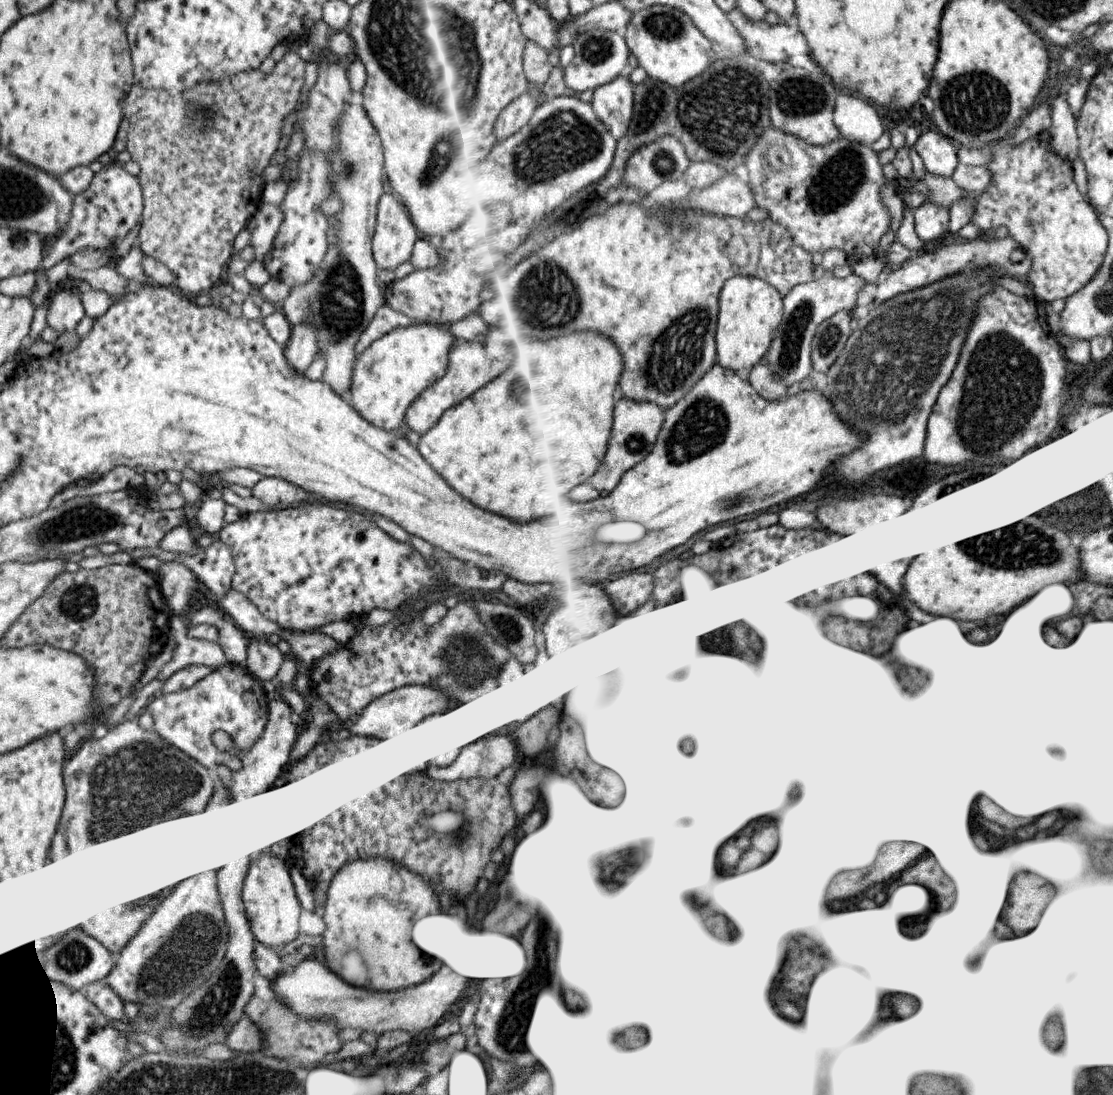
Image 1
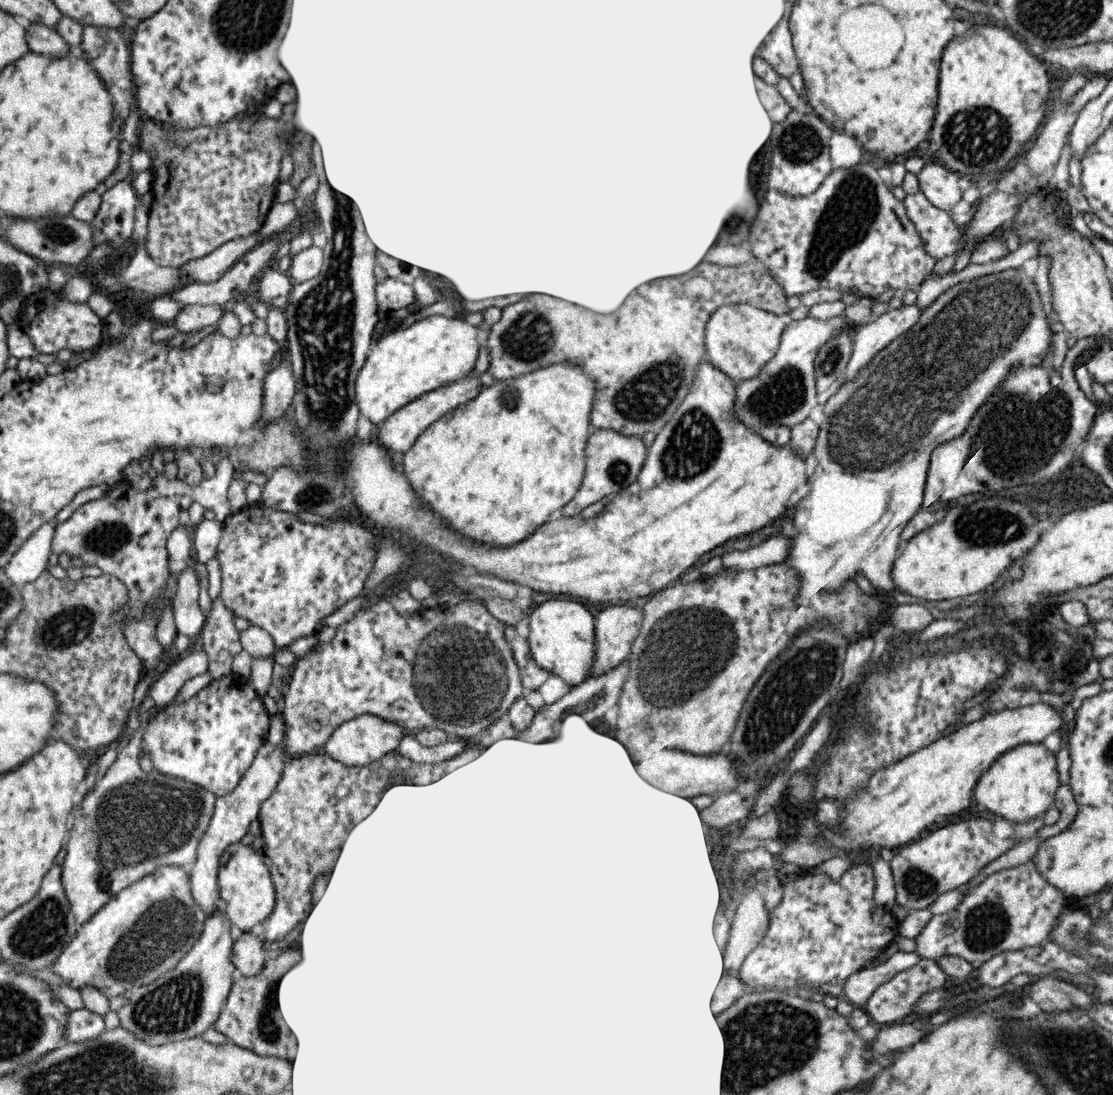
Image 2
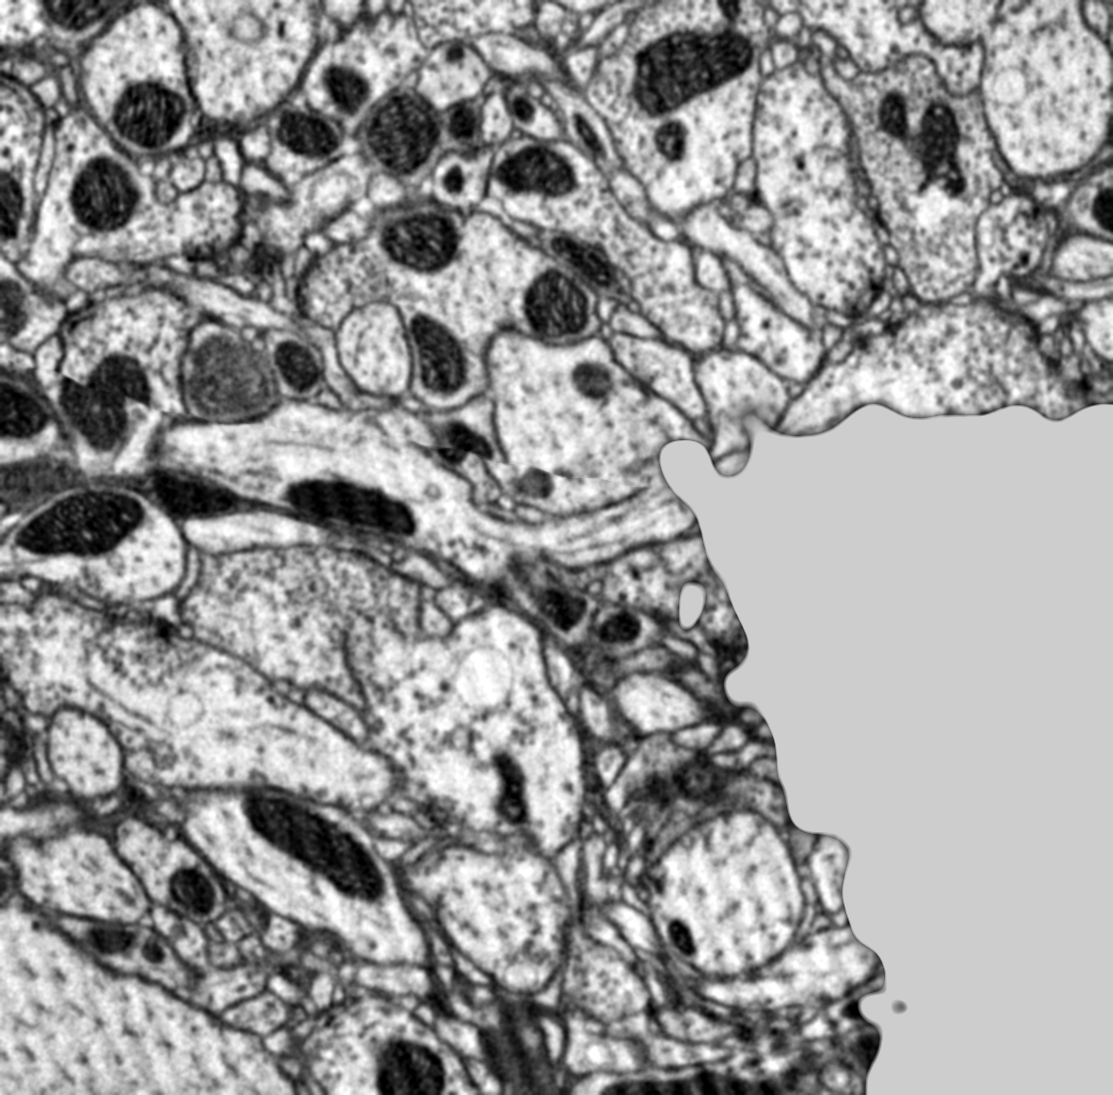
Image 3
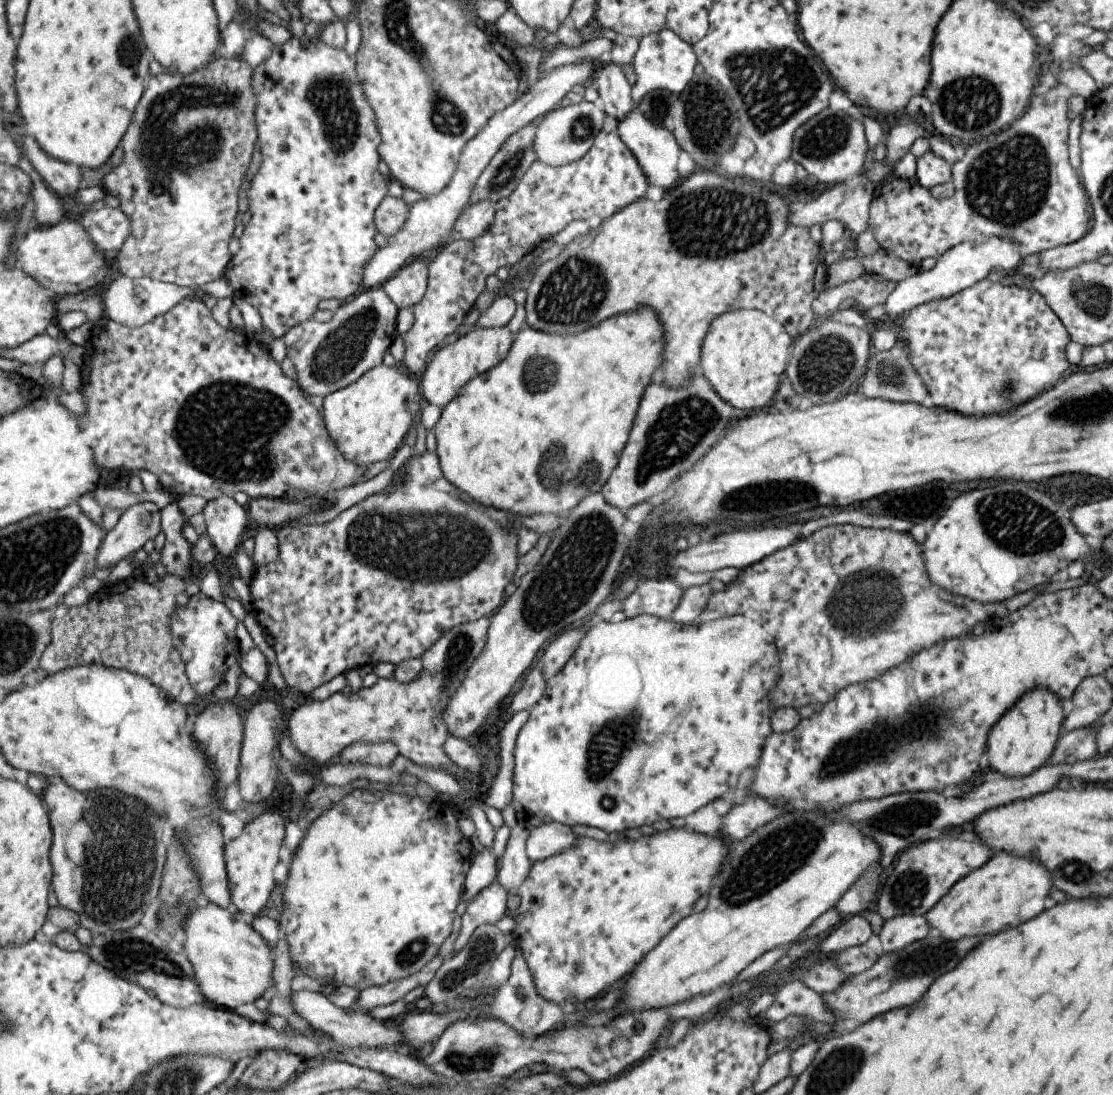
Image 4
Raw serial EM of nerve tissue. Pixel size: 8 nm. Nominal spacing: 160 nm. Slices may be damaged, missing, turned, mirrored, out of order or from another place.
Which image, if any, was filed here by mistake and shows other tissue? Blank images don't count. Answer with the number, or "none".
none

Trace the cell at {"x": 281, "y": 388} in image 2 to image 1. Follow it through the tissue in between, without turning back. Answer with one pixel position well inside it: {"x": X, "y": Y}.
{"x": 302, "y": 347}

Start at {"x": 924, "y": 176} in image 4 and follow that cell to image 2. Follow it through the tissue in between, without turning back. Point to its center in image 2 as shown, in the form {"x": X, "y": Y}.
{"x": 941, "y": 186}

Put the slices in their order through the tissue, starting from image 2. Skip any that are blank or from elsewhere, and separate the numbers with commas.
2, 1, 3, 4

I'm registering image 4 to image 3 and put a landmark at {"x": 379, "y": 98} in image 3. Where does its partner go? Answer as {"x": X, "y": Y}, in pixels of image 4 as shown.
{"x": 745, "y": 96}

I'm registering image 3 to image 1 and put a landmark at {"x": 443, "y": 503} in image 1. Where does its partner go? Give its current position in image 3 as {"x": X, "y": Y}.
{"x": 656, "y": 500}

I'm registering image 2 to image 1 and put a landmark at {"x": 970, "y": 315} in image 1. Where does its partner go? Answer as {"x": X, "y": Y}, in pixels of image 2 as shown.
{"x": 970, "y": 349}

